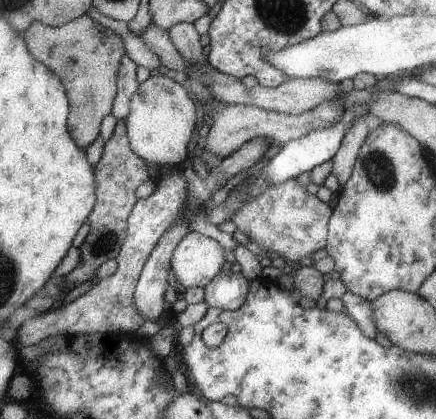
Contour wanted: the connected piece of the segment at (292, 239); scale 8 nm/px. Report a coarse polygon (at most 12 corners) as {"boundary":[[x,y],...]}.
{"boundary":[[292,177],[230,220],[284,270],[326,245],[330,204]]}

